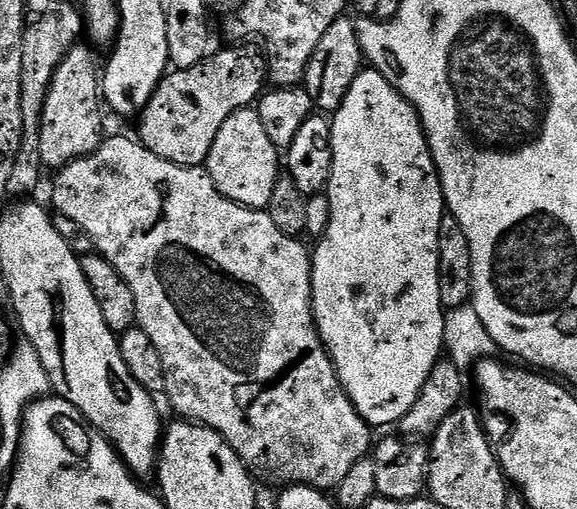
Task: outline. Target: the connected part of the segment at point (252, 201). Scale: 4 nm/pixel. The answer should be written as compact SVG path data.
M249 106L240 108L226 122L222 122L222 130L218 130L218 138L214 138L214 146L210 150L206 161L206 167L212 180L216 183L216 189L224 196L229 196L234 202L246 205L247 208L267 209L272 195L276 189L276 184L282 175L282 152L276 147L270 134L266 132L266 126L259 111L255 107Z

